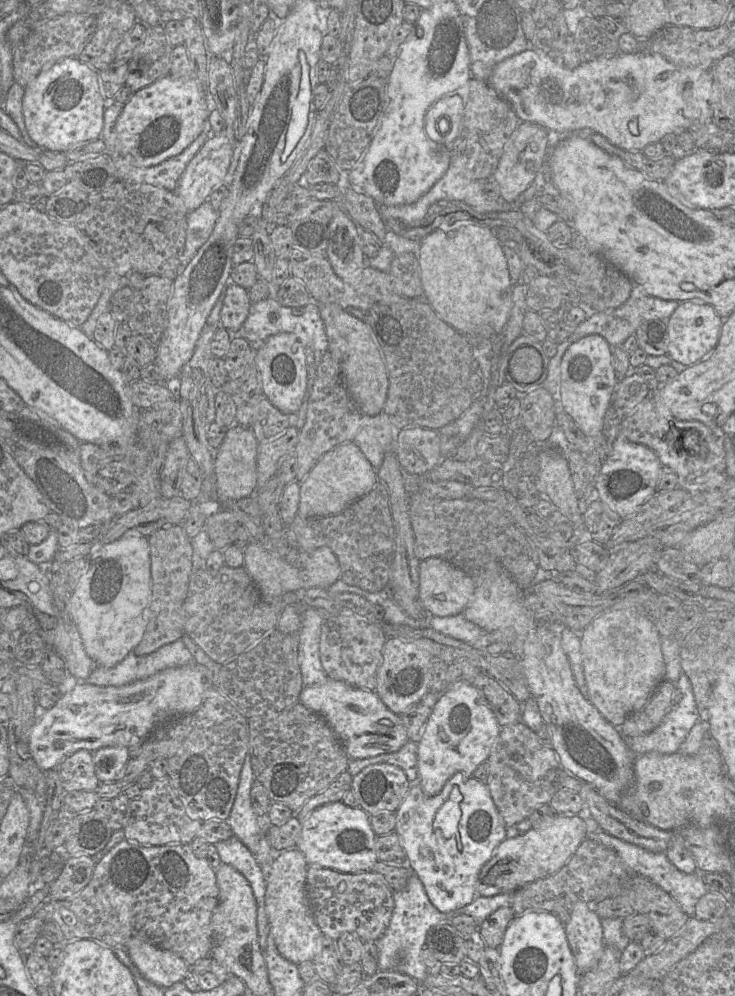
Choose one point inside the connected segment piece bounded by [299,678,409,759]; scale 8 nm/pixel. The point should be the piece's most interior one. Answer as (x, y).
(365, 726)

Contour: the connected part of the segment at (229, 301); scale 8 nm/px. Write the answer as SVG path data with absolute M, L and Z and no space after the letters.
M229 283L221 309L221 326L233 334L237 332L247 319L251 304L246 289Z

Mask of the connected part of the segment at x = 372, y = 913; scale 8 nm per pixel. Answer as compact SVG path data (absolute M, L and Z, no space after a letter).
M309 865L306 884L309 903L323 936L337 941L343 933L350 932L367 942L378 940L388 928L394 910L394 891L379 874L345 874Z

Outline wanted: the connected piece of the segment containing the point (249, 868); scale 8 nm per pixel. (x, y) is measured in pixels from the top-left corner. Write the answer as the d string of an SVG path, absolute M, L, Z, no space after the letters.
M235 835L214 845L222 863L231 865L241 872L251 885L257 902L259 945L265 950L267 937L271 934L265 909L266 881L263 870L249 849Z

